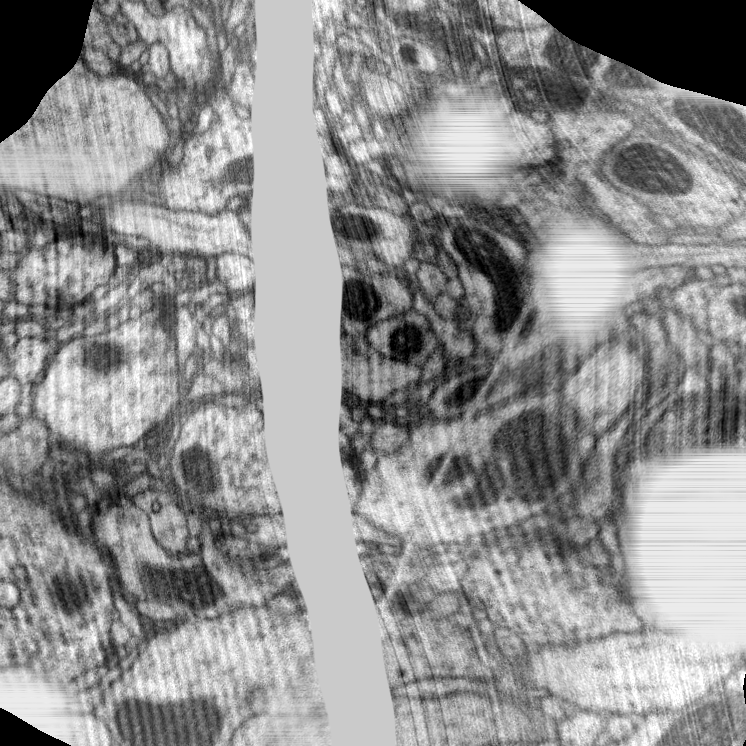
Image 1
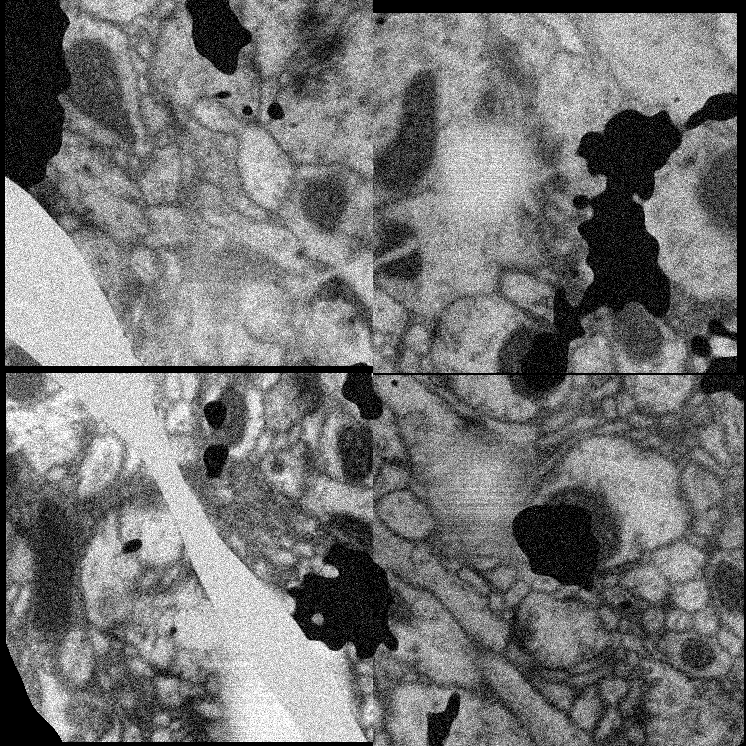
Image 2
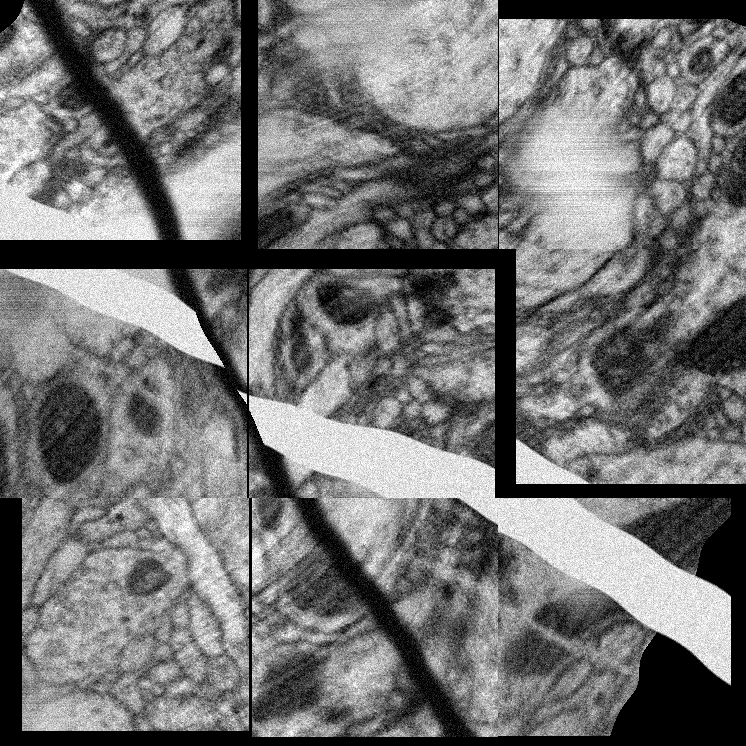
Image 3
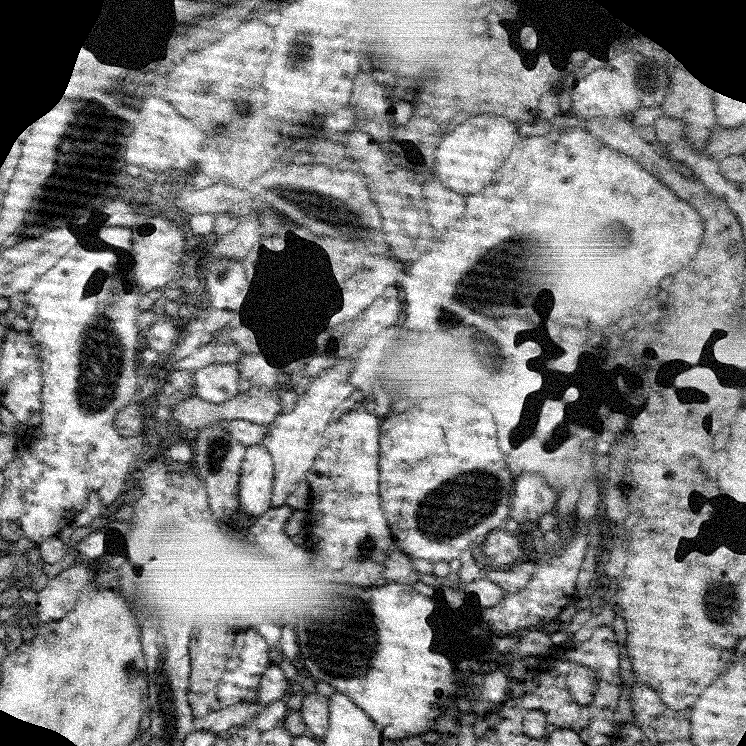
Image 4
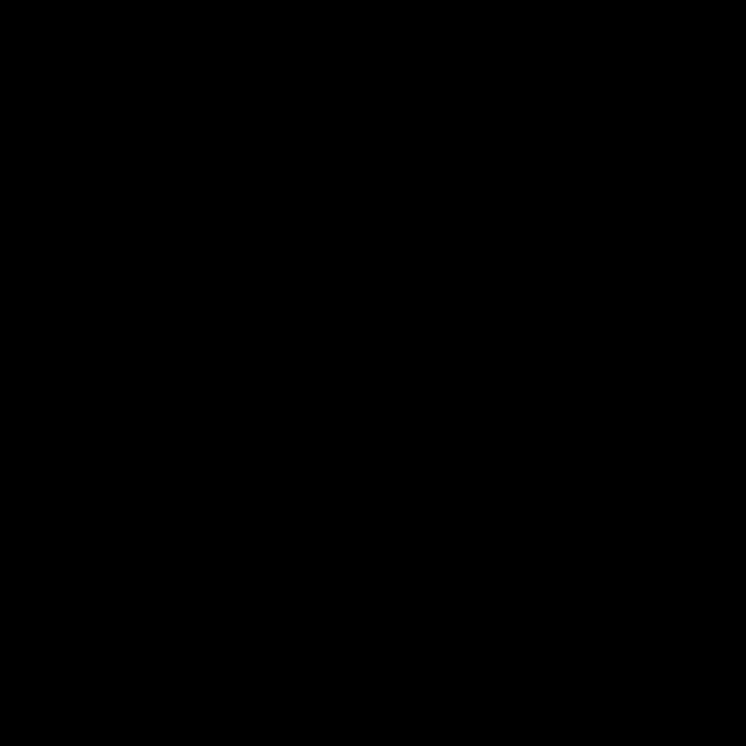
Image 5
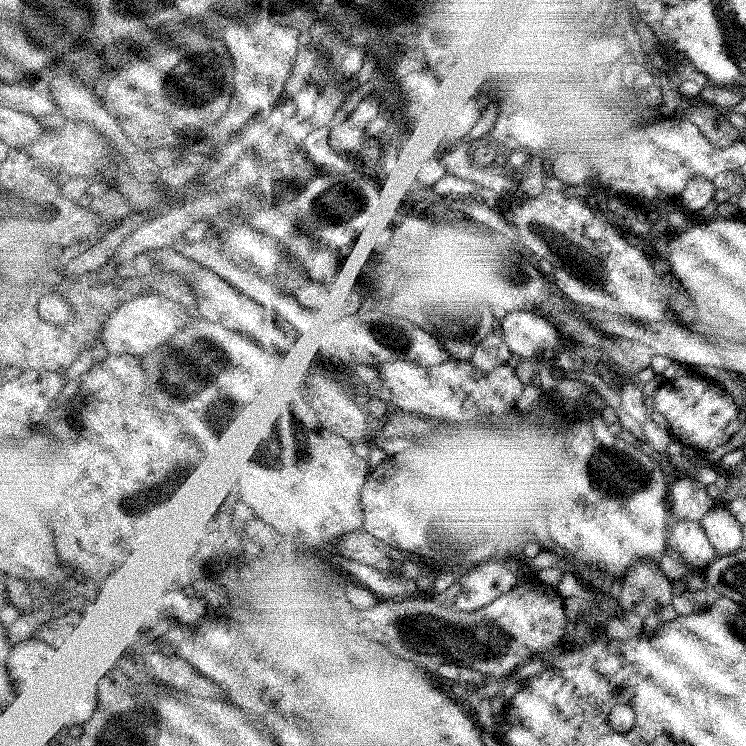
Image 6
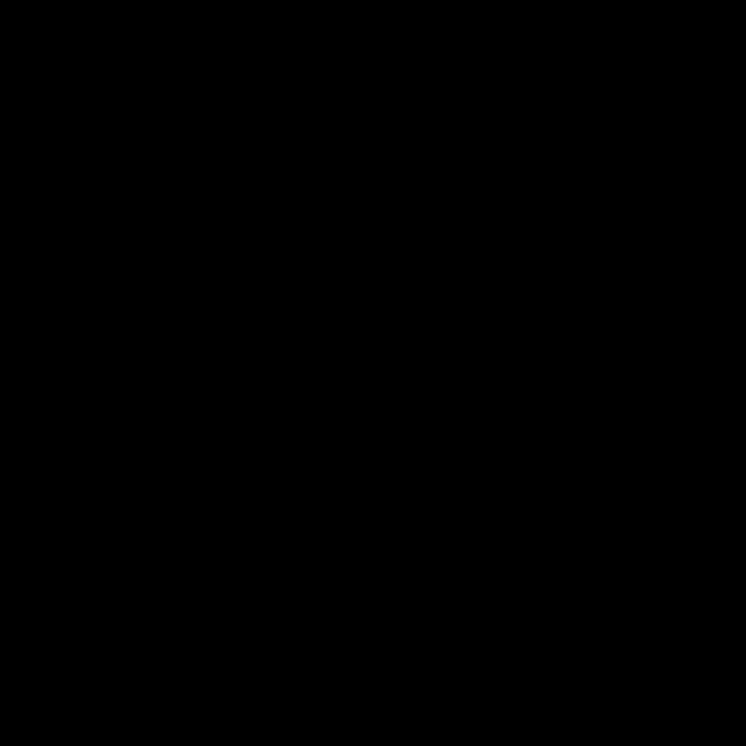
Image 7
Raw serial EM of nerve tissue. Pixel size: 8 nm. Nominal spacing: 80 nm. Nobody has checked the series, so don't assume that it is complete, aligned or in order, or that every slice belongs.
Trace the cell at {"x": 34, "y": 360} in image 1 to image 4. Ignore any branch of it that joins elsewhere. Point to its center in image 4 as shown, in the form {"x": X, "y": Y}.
{"x": 313, "y": 712}

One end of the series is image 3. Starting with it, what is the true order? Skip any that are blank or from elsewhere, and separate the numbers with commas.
3, 1, 6, 2, 4

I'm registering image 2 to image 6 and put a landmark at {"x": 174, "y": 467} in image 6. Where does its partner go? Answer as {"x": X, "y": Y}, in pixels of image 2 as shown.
{"x": 399, "y": 154}

